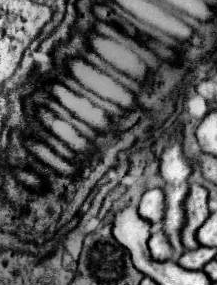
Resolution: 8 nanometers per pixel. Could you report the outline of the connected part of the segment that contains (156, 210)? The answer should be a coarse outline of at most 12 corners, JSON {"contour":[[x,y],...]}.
{"contour":[[162,190],[144,192],[138,212],[158,224],[164,216]]}

